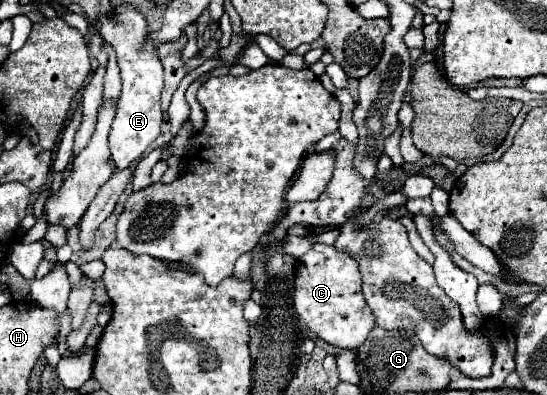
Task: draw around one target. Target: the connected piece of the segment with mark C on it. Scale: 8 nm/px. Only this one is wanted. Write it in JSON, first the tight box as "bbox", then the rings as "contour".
{"bbox":[293,244,375,350],"contour":[[[313,244],[313,248],[299,258],[293,304],[307,328],[337,348],[359,350],[375,328],[375,316],[361,296],[361,276],[355,260],[327,244]]]}

